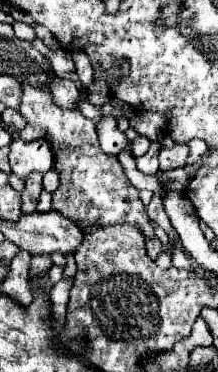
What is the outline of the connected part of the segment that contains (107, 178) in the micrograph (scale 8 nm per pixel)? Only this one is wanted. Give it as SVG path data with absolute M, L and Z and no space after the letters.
M24 83L22 89L24 95L20 103L20 113L26 117L30 125L46 131L44 137L52 145L52 153L56 159L54 167L60 175L60 185L52 193L52 209L76 221L84 233L96 227L128 223L136 227L144 235L144 239L152 239L154 227L146 215L146 207L138 197L138 189L130 185L120 161L100 151L94 121L86 119L80 111L58 107L50 91L32 87L28 83Z

